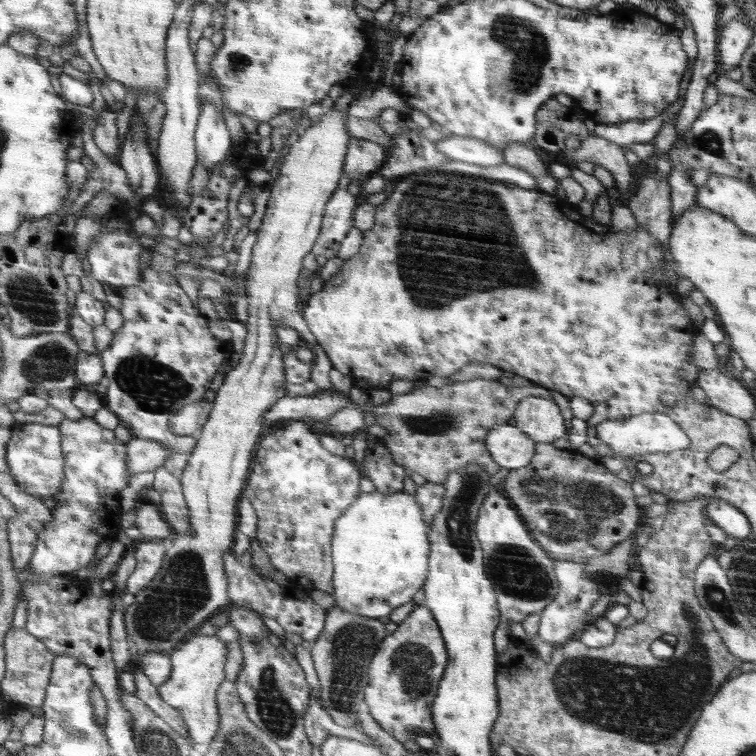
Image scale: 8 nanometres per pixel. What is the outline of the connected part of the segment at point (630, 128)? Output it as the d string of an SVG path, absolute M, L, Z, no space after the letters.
M678 98L670 108L664 110L664 114L658 114L650 120L630 120L620 124L596 124L594 134L614 142L618 146L629 146L634 143L650 143L657 135L664 122L676 118L682 109L684 98Z

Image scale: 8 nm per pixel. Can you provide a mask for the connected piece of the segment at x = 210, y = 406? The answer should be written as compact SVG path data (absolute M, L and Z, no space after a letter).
M202 400L186 406L184 410L174 414L170 421L170 429L180 437L199 436L203 427L212 417L216 407L215 400Z

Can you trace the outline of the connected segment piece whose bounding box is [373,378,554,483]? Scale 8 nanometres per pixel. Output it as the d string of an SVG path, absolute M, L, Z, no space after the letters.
M476 378L452 385L444 385L438 389L432 385L414 388L408 394L393 396L390 403L386 405L374 406L373 417L378 426L388 431L387 439L383 440L383 445L389 450L396 464L410 468L412 472L426 478L427 482L442 483L450 473L475 463L484 467L490 474L496 475L500 466L493 461L493 457L485 446L489 431L502 427L502 424L508 425L508 420L514 416L514 410L517 410L519 406L518 402L530 396L550 398L550 401L554 402L550 391L543 386L534 384L531 387L512 388L502 385L498 380Z

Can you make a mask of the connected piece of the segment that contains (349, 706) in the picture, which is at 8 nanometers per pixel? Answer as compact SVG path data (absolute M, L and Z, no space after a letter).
M337 607L327 611L323 632L313 641L311 652L324 708L338 726L354 729L359 721L358 708L365 701L365 689L369 684L369 665L388 634L384 624L374 618Z

